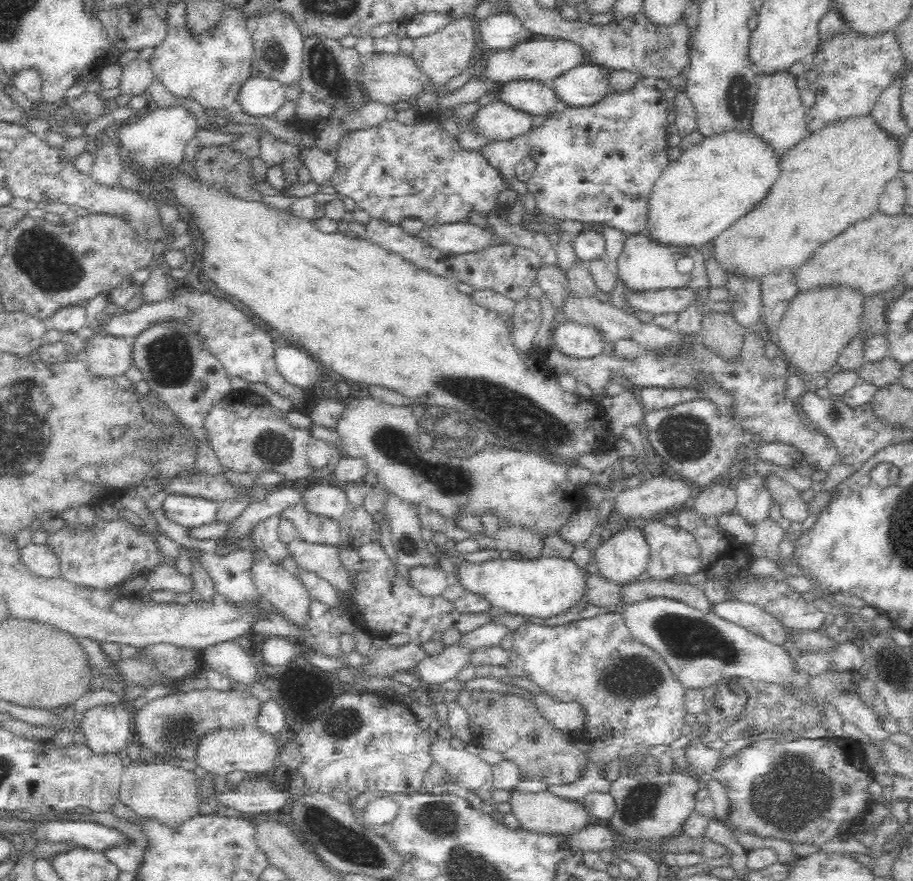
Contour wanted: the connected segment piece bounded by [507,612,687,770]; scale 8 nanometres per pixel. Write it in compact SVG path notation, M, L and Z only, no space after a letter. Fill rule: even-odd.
M602 612L595 618L581 618L576 620L576 622L570 622L564 625L560 624L560 626L540 626L540 624L524 622L511 634L513 635L514 642L511 648L512 660L510 660L510 664L507 666L509 673L534 681L548 693L548 696L552 696L558 701L574 701L587 704L588 722L586 722L586 728L583 733L588 738L587 745L590 745L590 750L586 752L586 755L589 759L602 763L604 770L605 764L610 760L619 758L620 762L627 763L633 757L634 762L636 762L636 758L647 753L648 747L669 746L673 741L682 736L683 727L685 726L684 718L687 714L686 707L684 707L685 686L674 676L674 673L665 664L661 655L658 655L652 648L645 646L642 642L632 637L632 633L630 633L630 629L626 625L626 619L624 619L623 614Z

